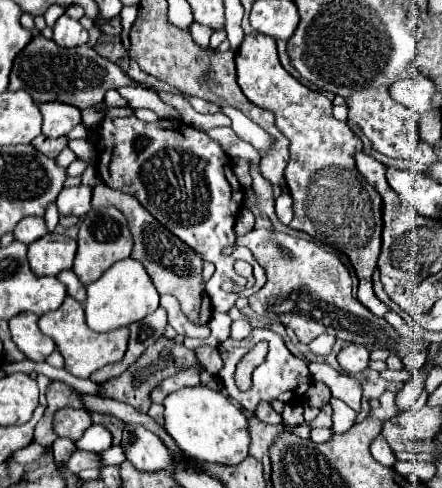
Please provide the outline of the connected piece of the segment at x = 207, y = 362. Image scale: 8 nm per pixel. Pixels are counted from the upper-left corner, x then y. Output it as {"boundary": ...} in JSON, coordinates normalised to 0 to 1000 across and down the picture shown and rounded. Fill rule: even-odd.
{"boundary":[[[457,707],[457,711],[443,715],[443,723],[448,723],[448,736],[452,736],[457,752],[471,756],[480,768],[493,768],[493,760],[498,760],[498,752],[502,752],[502,736],[498,736],[493,715]]]}

